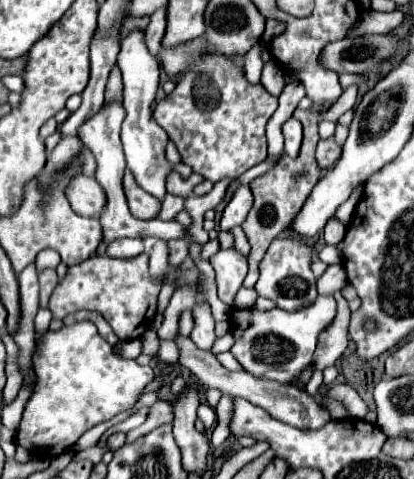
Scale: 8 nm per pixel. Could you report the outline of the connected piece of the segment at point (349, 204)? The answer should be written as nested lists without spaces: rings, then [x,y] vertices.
[[[359,184],[359,186],[351,192],[351,196],[347,198],[347,202],[343,202],[343,204],[337,208],[337,212],[335,212],[335,218],[337,218],[337,220],[341,220],[343,224],[351,220],[351,216],[353,216],[353,212],[355,212],[355,206],[357,206],[357,202],[359,202],[359,198],[361,198],[361,192],[363,192],[363,184]]]

